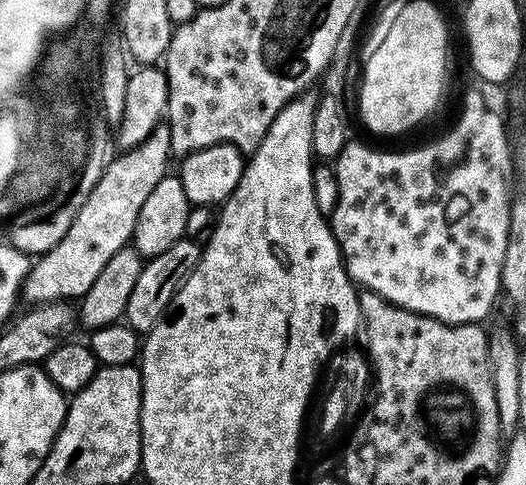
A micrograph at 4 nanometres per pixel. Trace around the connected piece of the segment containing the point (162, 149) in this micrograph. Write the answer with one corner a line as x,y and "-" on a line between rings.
160,124
157,128
153,128
150,136
137,148
112,157
110,164
103,169
101,180
97,180
93,192
89,192
89,200
85,200
85,204
81,204
73,224
69,224
69,232
65,232
65,236
61,236
61,240
52,250
38,255
32,261
31,270
23,282
22,297
24,299
27,297
28,303
38,304
78,300
83,297
85,292
89,292
89,284
93,284
93,280
97,280
101,268
105,268
105,264
109,264
109,259
121,247
132,241
141,207
145,205
145,200
149,200
149,192
153,192
153,188
157,188
157,184
161,184
161,180
168,177
167,161
172,161
172,158
171,129
166,124

